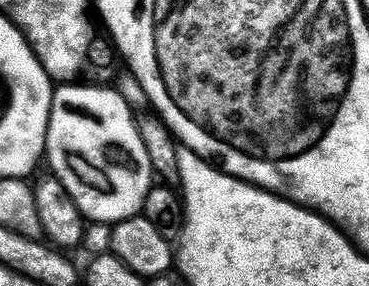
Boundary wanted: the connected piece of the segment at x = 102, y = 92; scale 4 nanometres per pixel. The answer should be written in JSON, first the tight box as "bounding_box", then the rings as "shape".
{"bounding_box":[45,83,155,227],"shape":[[[80,83],[62,84],[53,94],[53,106],[51,107],[51,115],[49,116],[49,134],[47,135],[45,152],[47,154],[47,165],[49,161],[50,171],[48,172],[63,185],[67,195],[77,205],[78,211],[90,222],[91,220],[98,221],[101,225],[112,227],[116,225],[118,221],[126,221],[127,219],[138,216],[145,208],[147,195],[155,187],[155,174],[151,167],[151,159],[147,155],[147,147],[143,147],[138,118],[133,118],[133,113],[129,110],[128,103],[113,90],[113,87],[94,87]]]}

